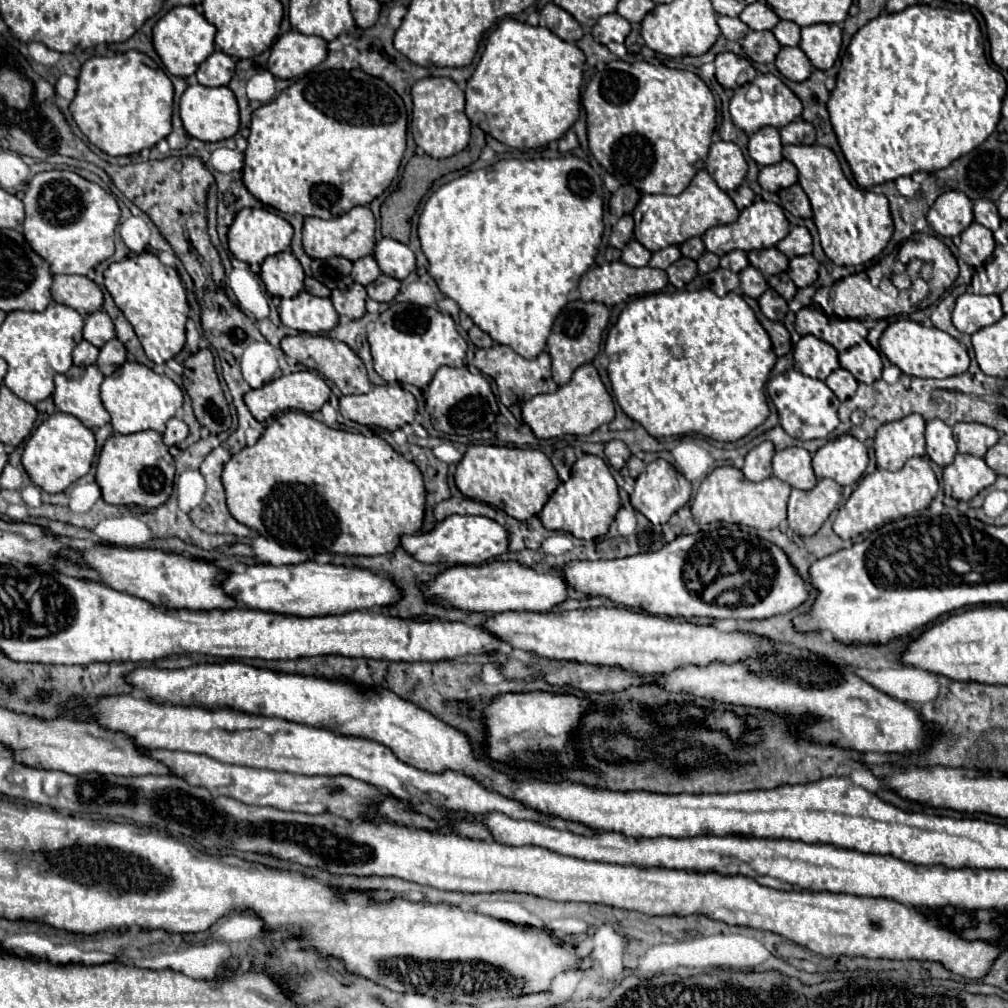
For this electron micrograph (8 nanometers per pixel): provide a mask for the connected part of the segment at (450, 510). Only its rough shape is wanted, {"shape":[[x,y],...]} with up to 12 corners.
{"shape":[[448,498],[434,508],[438,522],[452,514],[494,518],[496,510],[470,498]]}

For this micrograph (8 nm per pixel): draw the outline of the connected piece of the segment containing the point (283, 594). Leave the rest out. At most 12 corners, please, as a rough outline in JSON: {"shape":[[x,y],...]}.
{"shape":[[254,564],[222,590],[242,608],[298,618],[400,598],[372,570]]}

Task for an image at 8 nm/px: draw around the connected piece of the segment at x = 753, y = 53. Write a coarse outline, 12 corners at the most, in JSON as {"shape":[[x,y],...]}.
{"shape":[[750,32],[742,40],[746,56],[770,64],[780,52],[772,32]]}

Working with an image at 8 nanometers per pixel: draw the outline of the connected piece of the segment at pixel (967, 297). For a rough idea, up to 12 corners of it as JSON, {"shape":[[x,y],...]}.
{"shape":[[968,292],[956,300],[954,326],[966,334],[1004,312],[998,296]]}

